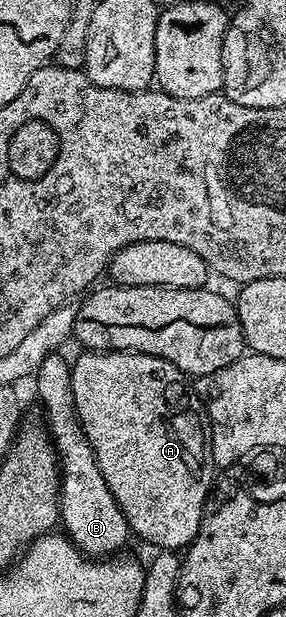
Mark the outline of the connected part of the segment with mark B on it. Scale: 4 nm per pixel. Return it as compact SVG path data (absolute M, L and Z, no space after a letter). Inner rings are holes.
M57 352L46 356L34 375L36 394L44 405L48 416L46 428L52 436L52 445L56 448L56 457L60 459L60 505L58 522L63 533L86 556L116 556L130 539L128 521L118 508L118 500L106 488L102 472L98 468L96 453L90 440L76 417L74 392L72 391L72 368L69 359Z

